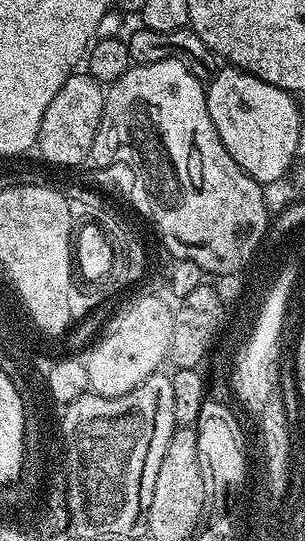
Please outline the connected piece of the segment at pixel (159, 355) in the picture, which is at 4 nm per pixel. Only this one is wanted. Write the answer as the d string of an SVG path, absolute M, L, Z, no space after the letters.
M143 294L142 300L135 301L130 308L124 309L119 317L108 319L95 344L87 350L82 358L85 372L89 375L90 392L102 397L116 397L133 391L150 373L160 368L162 361L168 360L171 351L171 336L173 335L173 309L163 297Z

